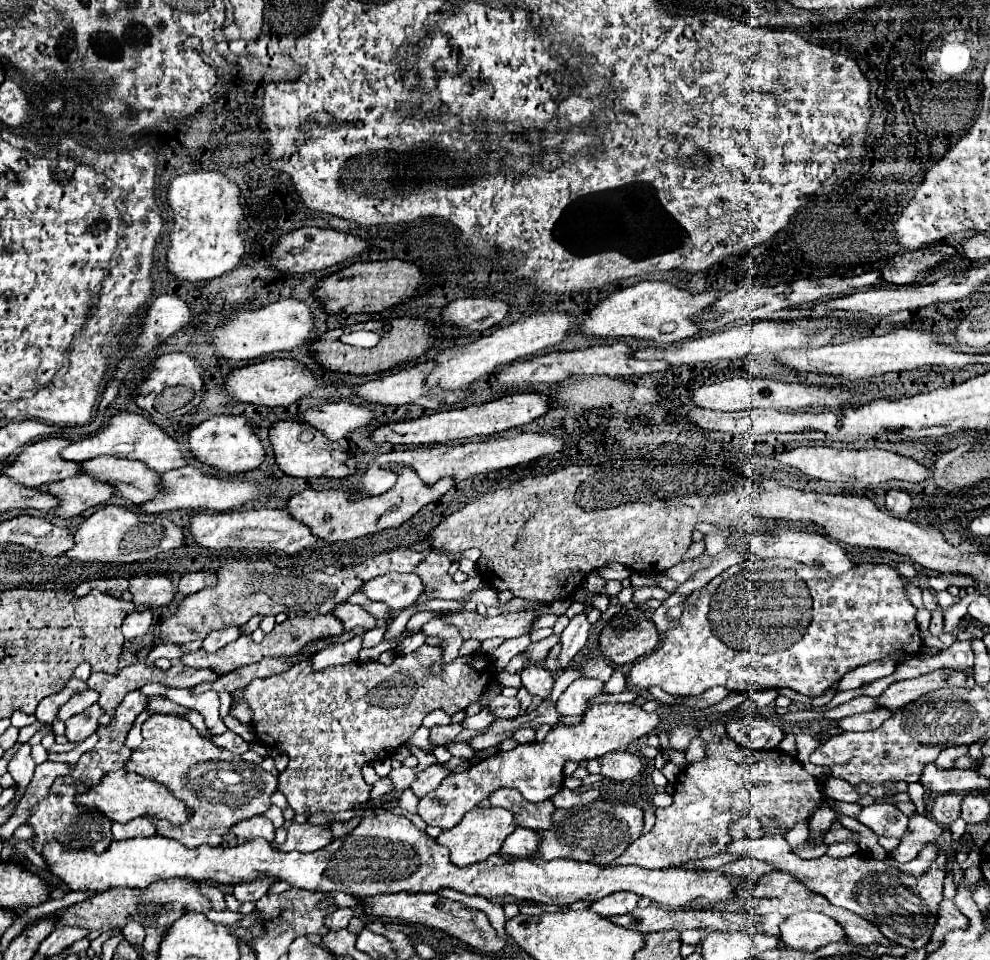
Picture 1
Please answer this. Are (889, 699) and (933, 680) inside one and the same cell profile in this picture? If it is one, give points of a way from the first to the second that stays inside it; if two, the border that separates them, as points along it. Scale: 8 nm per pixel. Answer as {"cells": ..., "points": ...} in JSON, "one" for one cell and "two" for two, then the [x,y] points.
{"cells":"one","points":[[911,693]]}

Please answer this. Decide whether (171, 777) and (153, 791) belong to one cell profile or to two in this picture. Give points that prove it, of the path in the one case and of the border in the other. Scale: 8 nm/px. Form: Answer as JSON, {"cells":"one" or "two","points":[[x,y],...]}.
{"cells":"two","points":[[134,772],[145,776],[145,778],[151,778],[151,780],[160,782],[163,786],[167,787],[167,790],[171,791],[173,796],[185,802]]}

